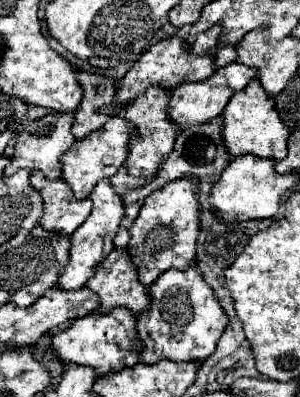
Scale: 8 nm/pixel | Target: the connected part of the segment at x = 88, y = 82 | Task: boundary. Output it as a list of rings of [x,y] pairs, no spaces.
[[[77,72],[77,82],[83,88],[83,100],[75,110],[71,132],[75,140],[83,140],[85,136],[89,136],[89,132],[99,130],[111,116],[117,116],[121,110],[111,108],[117,90],[115,80],[101,74]]]

